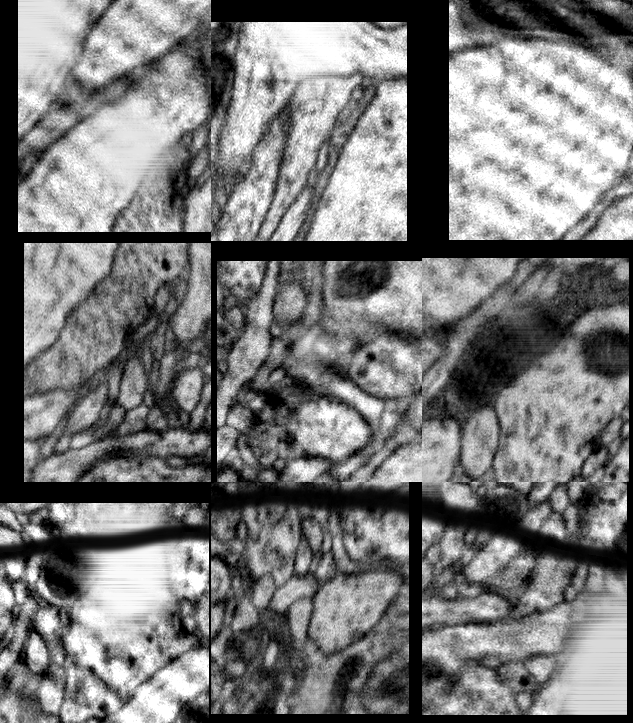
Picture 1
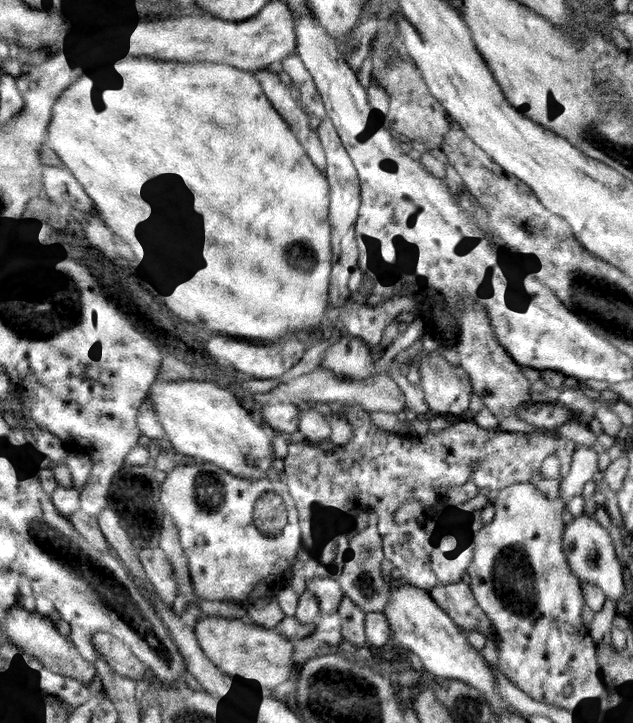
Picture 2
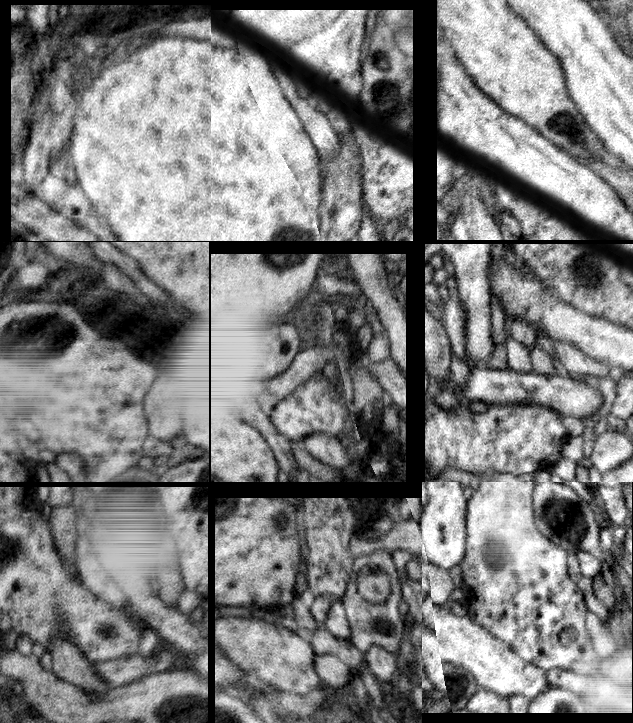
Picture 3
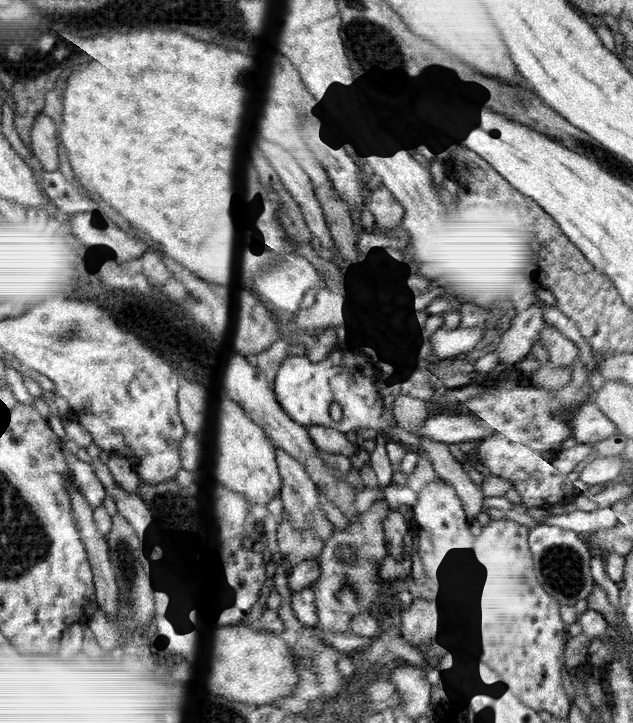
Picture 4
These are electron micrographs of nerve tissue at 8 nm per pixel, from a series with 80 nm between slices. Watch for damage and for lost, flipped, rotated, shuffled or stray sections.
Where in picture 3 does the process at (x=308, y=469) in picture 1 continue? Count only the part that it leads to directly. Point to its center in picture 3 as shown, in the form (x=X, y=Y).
(x=328, y=449)

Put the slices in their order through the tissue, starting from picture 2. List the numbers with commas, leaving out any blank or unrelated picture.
2, 3, 1, 4

